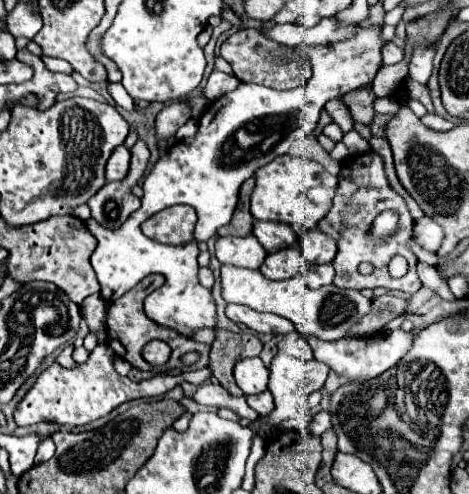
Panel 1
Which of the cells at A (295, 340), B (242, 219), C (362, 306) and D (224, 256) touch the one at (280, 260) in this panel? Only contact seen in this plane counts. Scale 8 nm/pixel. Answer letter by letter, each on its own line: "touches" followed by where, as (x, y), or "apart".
A: apart
B: apart
C: touches (277, 279)
D: touches (263, 261)

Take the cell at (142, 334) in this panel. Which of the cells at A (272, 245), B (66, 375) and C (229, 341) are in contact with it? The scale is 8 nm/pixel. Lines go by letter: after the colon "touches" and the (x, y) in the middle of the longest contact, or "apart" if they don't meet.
A: apart
B: touches (193, 369)
C: touches (208, 356)

